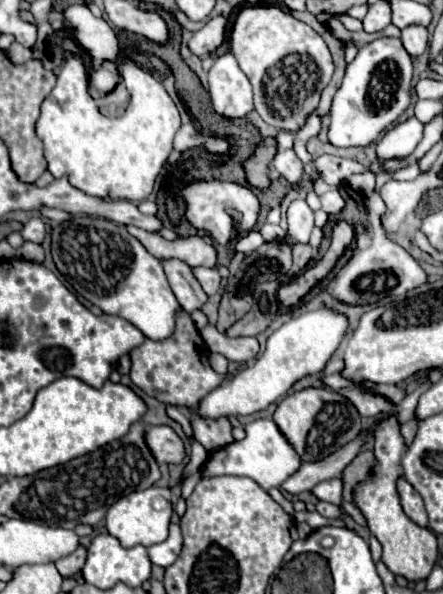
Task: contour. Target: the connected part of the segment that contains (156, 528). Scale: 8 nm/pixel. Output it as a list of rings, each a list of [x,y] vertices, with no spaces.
[[[146,488],[140,492],[132,492],[116,500],[108,514],[106,514],[106,528],[108,532],[122,542],[122,546],[152,546],[164,542],[168,538],[168,526],[172,518],[172,504],[170,504],[170,488]]]

